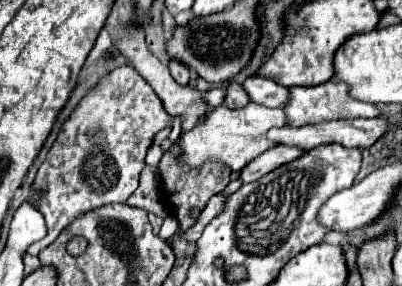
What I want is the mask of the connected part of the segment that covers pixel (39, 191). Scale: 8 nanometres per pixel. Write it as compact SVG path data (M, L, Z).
M115 67L105 77L101 77L99 83L93 89L89 89L87 95L79 101L71 117L63 123L53 147L47 153L47 159L41 163L35 175L29 199L43 213L49 231L41 241L31 243L27 253L37 255L41 249L51 245L71 221L75 221L83 213L111 203L125 203L139 185L139 173L145 167L145 155L153 143L155 133L169 123L171 115L165 113L163 103L159 101L155 91L147 85L147 81L143 81L143 77L139 77L139 73L135 73L133 67Z

